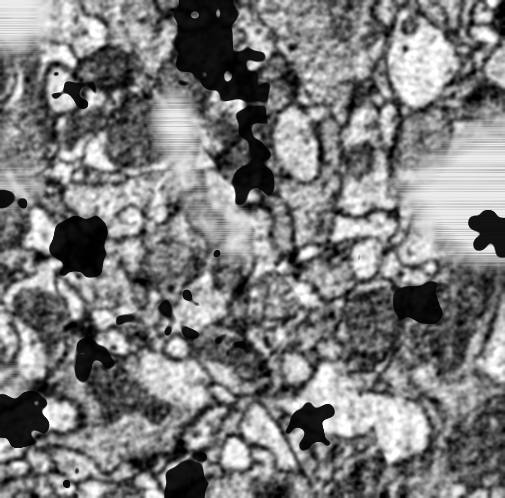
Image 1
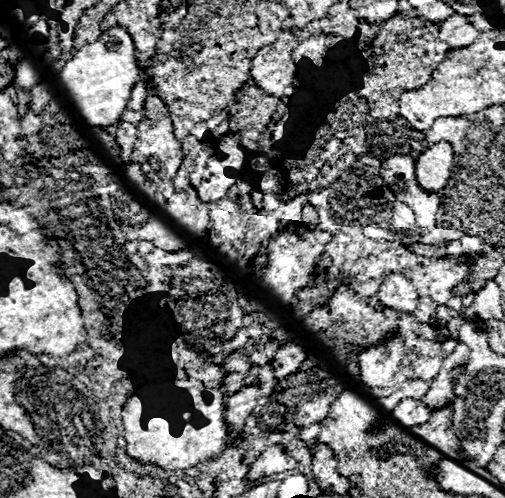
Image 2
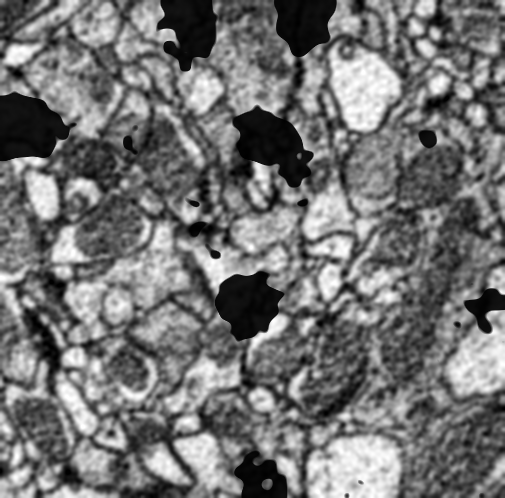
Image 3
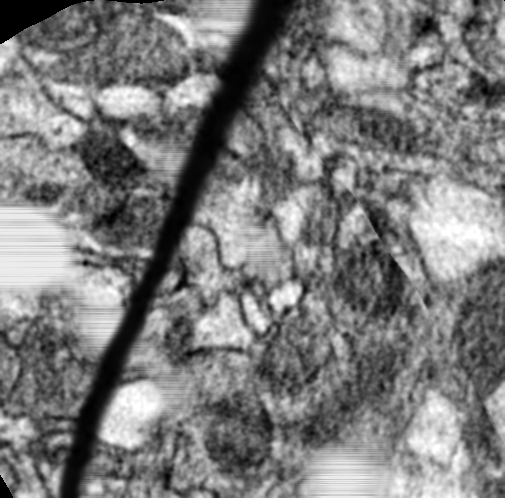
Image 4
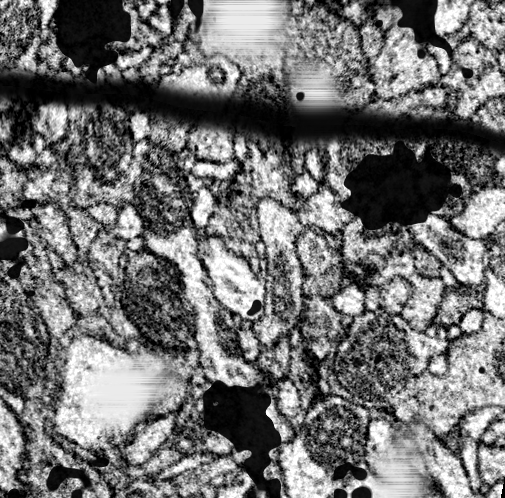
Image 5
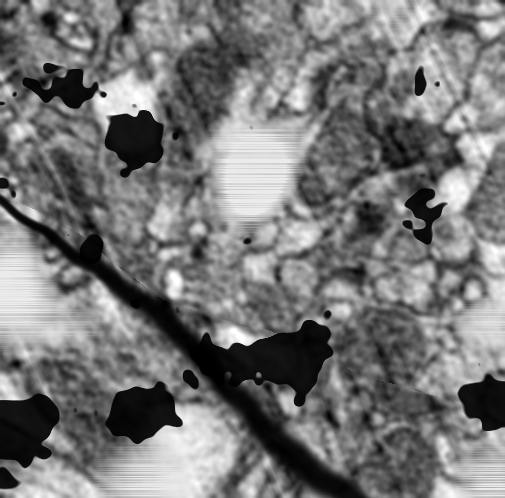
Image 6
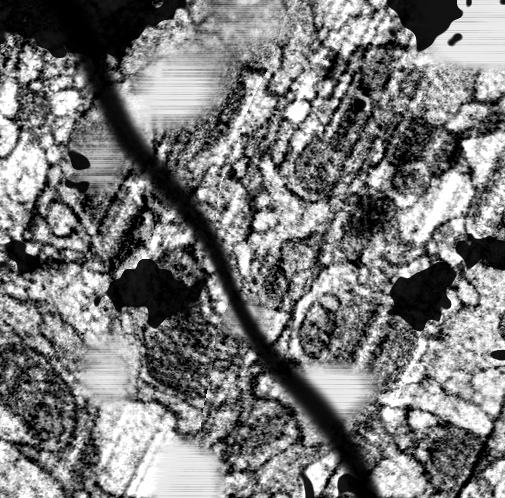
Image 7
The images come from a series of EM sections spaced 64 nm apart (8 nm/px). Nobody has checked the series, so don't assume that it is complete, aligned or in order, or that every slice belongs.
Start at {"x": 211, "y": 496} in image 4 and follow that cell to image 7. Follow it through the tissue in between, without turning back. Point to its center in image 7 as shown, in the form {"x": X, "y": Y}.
{"x": 66, "y": 102}

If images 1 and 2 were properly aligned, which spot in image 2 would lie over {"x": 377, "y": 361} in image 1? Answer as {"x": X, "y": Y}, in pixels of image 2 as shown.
{"x": 196, "y": 343}

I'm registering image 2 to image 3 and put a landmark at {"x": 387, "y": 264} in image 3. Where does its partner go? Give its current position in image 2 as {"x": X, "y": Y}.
{"x": 153, "y": 228}

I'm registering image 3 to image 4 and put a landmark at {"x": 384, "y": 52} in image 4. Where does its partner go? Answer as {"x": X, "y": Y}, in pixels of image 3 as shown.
{"x": 205, "y": 486}

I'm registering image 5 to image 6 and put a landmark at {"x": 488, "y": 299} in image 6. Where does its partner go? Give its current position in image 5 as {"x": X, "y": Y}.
{"x": 482, "y": 334}

